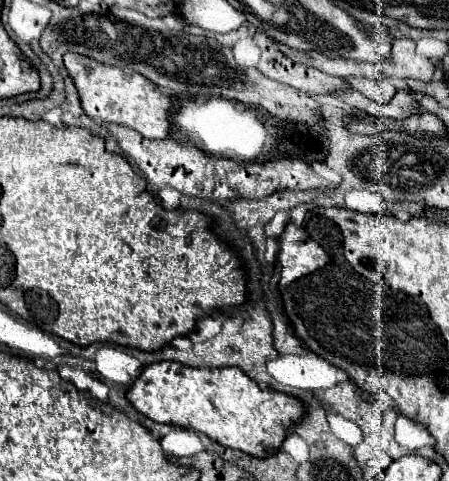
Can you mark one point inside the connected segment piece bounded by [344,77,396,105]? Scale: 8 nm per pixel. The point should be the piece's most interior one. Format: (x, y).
(378, 90)

